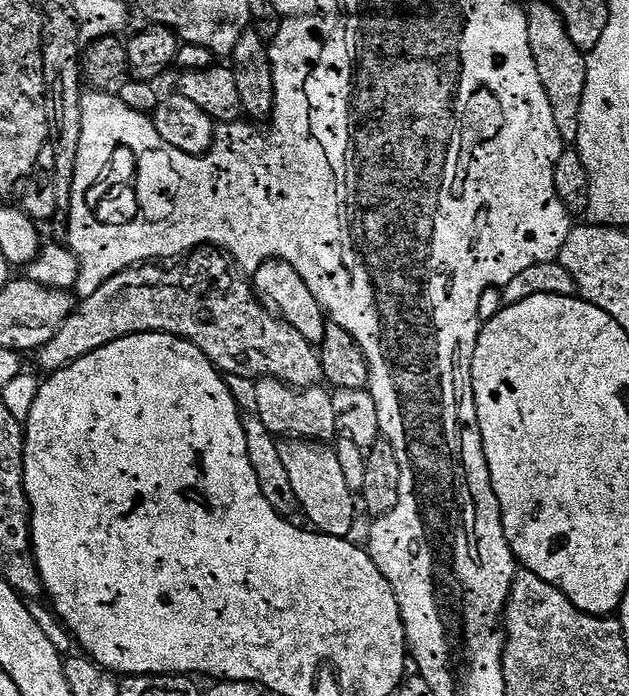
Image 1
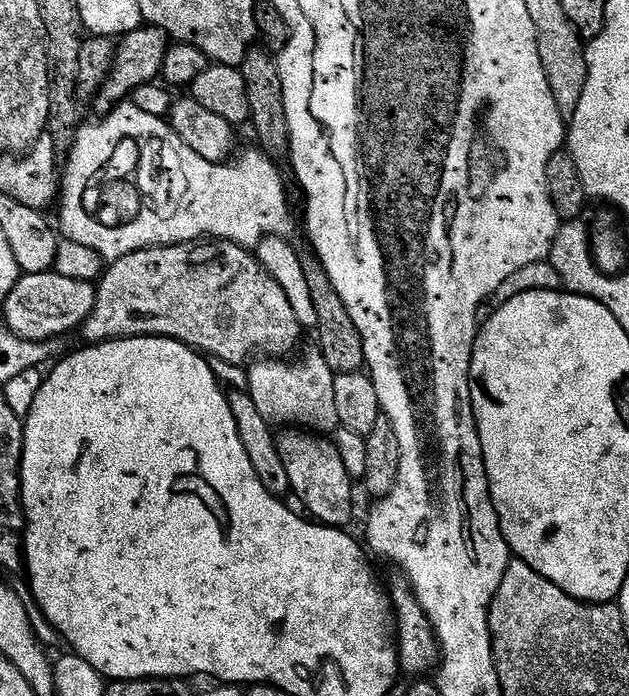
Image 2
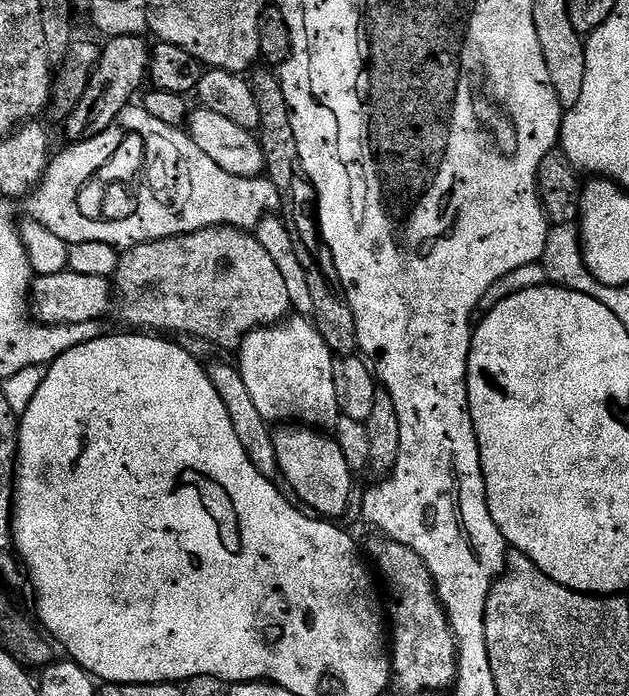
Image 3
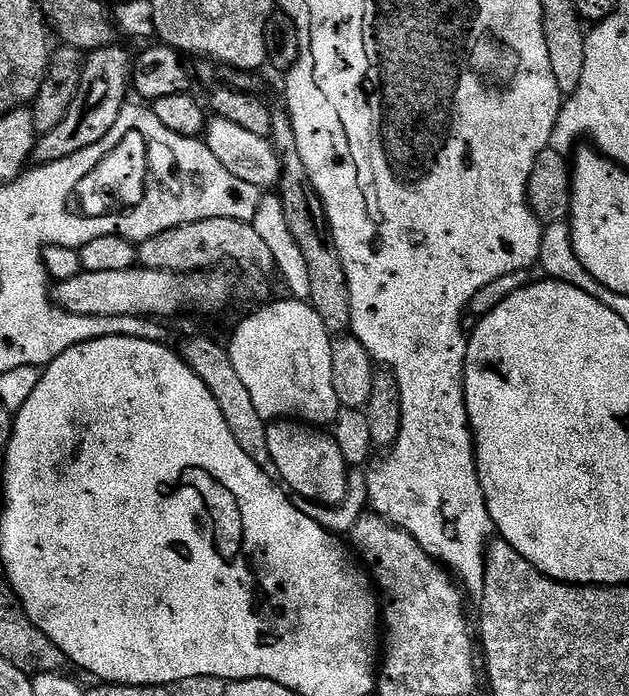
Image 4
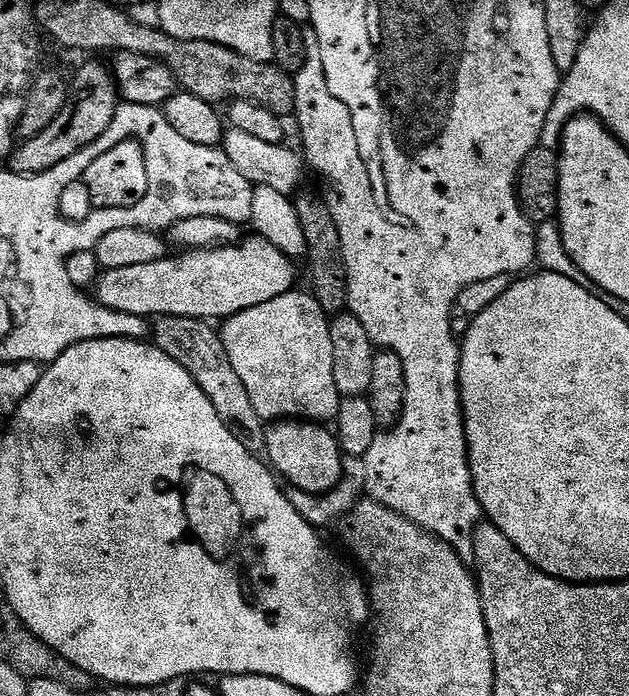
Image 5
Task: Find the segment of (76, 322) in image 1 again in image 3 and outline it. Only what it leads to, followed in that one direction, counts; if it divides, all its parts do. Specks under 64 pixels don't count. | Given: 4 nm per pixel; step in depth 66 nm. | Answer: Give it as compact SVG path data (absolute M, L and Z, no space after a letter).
M231 226L203 228L181 236L133 243L120 256L114 277L114 296L118 308L120 304L121 318L132 327L129 329L147 330L152 334L181 332L224 348L239 345L245 336L259 328L280 324L293 311L286 282L278 266L274 266L274 258L266 254L266 246L262 246L251 231Z

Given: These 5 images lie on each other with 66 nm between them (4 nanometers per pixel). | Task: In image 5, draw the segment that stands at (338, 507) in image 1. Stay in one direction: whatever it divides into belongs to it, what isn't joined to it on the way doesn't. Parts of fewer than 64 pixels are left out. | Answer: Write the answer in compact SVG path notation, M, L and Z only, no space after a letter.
M289 418L269 423L264 430L263 455L267 463L285 481L288 479L291 487L312 495L326 495L344 478L345 455L340 450L340 442L329 429L327 432L324 428L327 427L320 422L305 422L300 418Z

